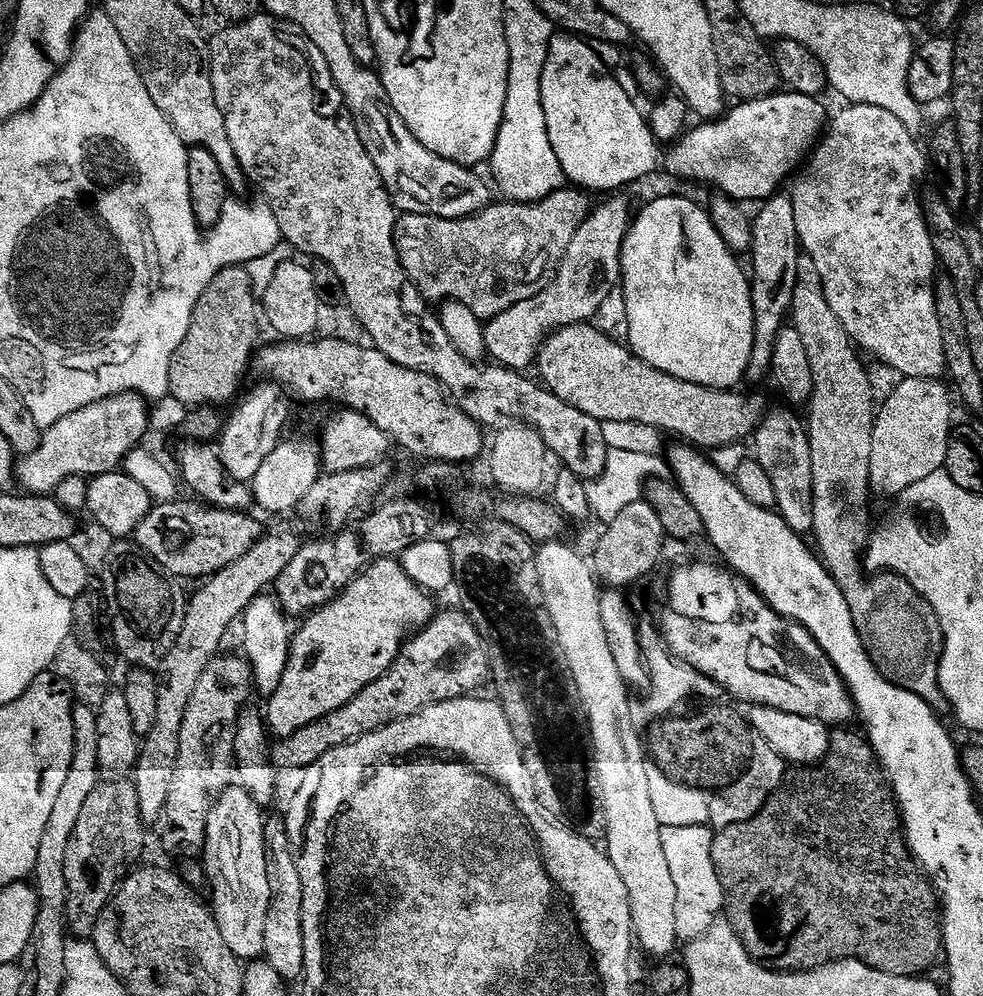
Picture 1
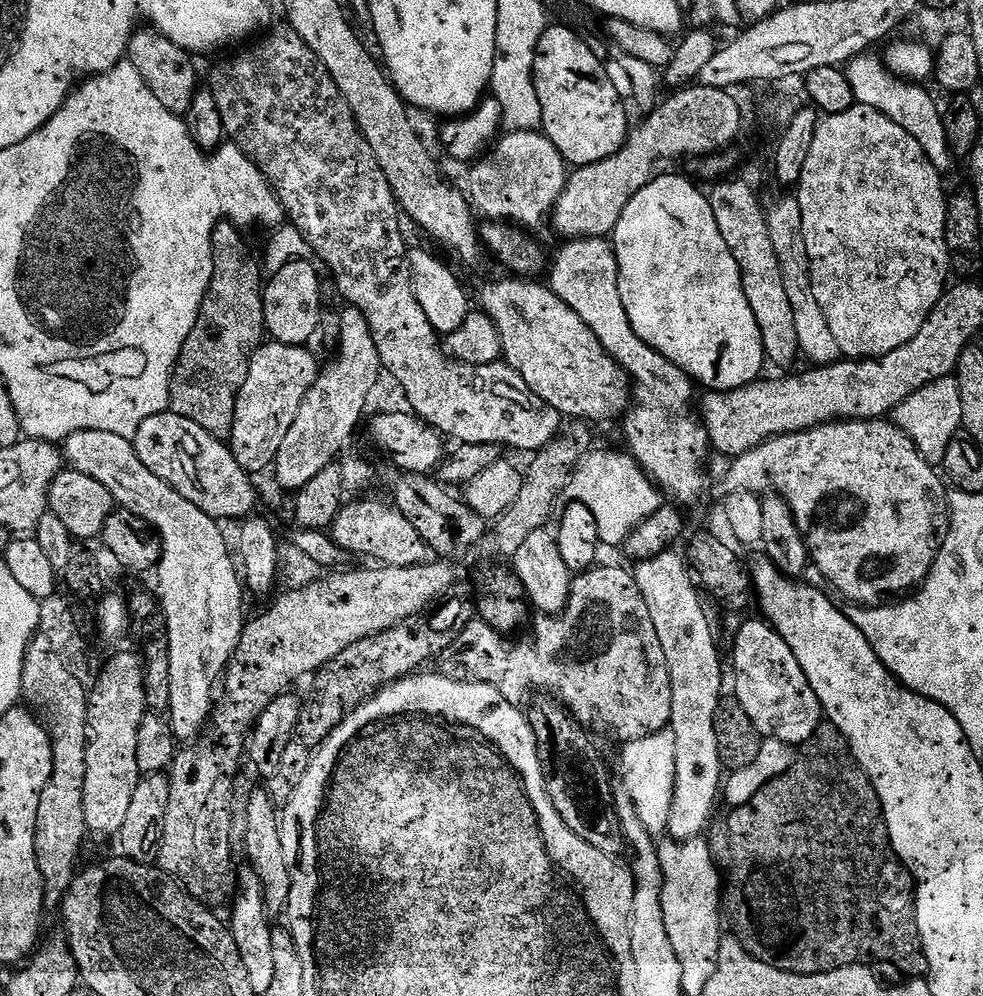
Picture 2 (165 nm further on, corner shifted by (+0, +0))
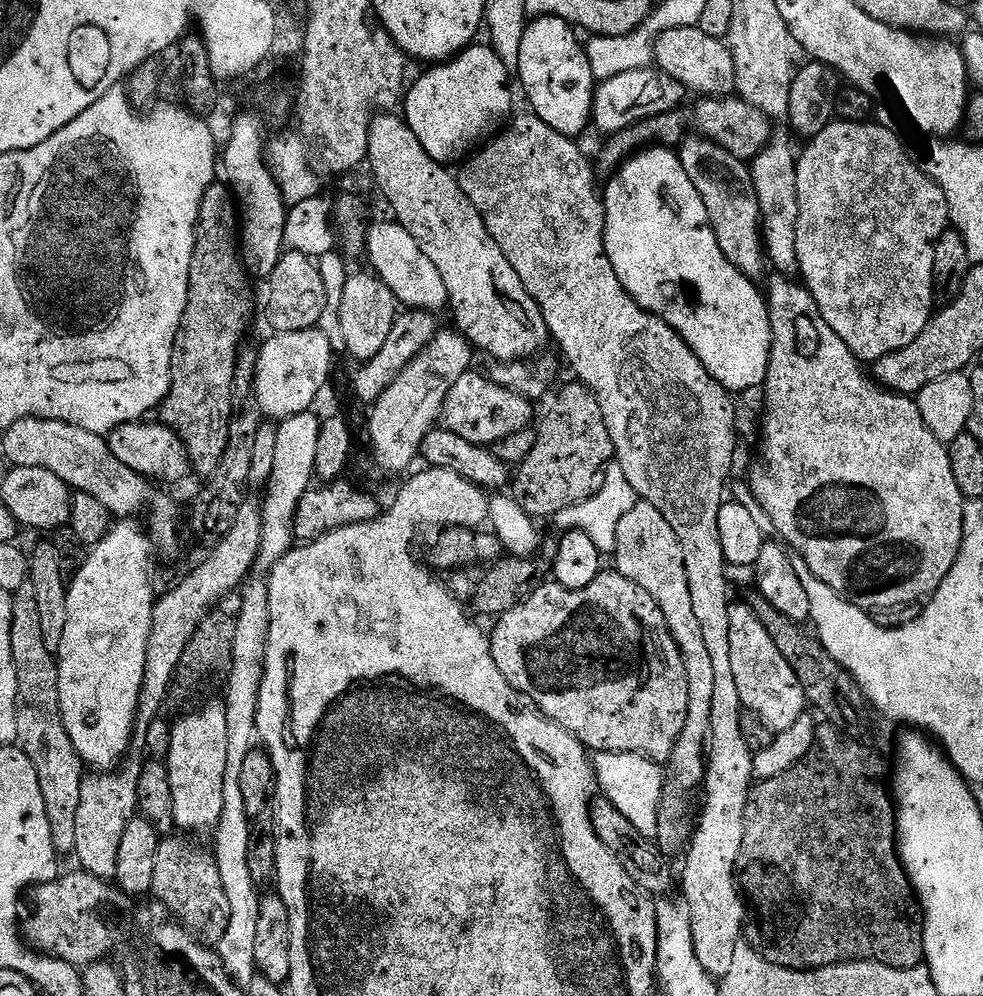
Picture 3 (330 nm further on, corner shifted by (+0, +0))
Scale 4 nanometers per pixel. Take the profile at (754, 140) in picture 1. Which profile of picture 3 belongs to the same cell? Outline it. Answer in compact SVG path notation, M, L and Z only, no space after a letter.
M537 16L529 19L514 72L520 75L520 84L528 95L531 115L563 136L580 138L590 128L598 81L591 72L586 47L578 44L572 26L562 18Z

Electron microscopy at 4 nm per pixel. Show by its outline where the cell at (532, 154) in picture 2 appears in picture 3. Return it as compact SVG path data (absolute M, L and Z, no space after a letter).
M531 114L518 116L499 135L489 139L463 165L465 168L458 172L458 179L462 190L466 194L466 198L470 198L470 202L476 207L478 214L482 214L482 222L486 222L486 230L490 230L494 242L498 242L498 246L502 246L510 266L514 266L514 270L518 270L518 276L522 278L529 294L534 298L534 302L538 302L538 306L546 318L548 333L554 344L560 347L561 354L568 359L569 366L576 371L575 379L588 387L598 398L598 406L602 406L602 418L606 418L606 430L610 430L610 438L614 442L614 450L616 451L614 460L615 463L619 464L622 474L626 474L626 482L630 482L630 486L634 486L637 497L643 503L654 506L658 510L658 514L662 514L662 518L666 518L666 522L670 522L670 526L674 530L674 534L678 534L678 542L682 546L682 562L686 562L686 582L690 582L690 598L694 605L694 614L698 618L698 626L702 630L702 639L706 642L712 669L714 669L714 695L710 710L710 730L712 734L706 749L706 771L702 785L702 807L698 812L698 823L692 833L691 845L686 852L686 857L688 856L688 869L684 872L685 897L683 896L683 899L687 903L690 922L692 923L694 954L698 958L698 962L702 962L702 970L706 970L706 974L710 974L713 978L722 978L730 971L730 965L732 959L734 959L734 946L738 946L742 942L742 933L746 928L746 904L742 899L738 883L736 863L738 862L738 854L742 850L742 834L746 826L746 802L754 787L754 777L752 775L754 770L754 762L752 761L754 753L742 734L742 714L746 709L742 698L738 694L738 686L734 682L734 669L730 659L729 569L726 567L726 561L722 554L722 538L718 538L718 514L720 513L720 507L726 503L726 485L733 475L733 473L731 474L732 459L736 456L736 408L732 405L733 397L708 373L706 366L702 366L702 362L698 362L698 358L690 350L687 342L662 317L642 310L638 306L638 302L634 302L634 298L630 298L630 294L622 286L618 274L614 274L614 266L606 254L606 246L604 245L604 201L598 188L596 192L596 176L592 173L592 164L584 157L583 150L576 145L579 143L571 136L558 134L558 130L546 126L546 122L542 122L536 116Z

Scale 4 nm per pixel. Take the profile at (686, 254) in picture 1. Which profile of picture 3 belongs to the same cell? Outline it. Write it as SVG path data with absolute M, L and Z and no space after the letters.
M648 146L637 151L635 155L624 161L622 167L611 177L612 182L608 189L603 189L602 199L604 201L604 245L606 254L614 266L614 274L622 282L622 286L638 302L642 310L650 314L660 316L676 331L684 341L690 346L690 350L706 366L706 370L718 383L730 394L736 392L748 392L751 388L763 389L764 381L768 378L768 363L770 362L770 346L772 345L772 327L770 326L770 314L768 313L768 301L765 293L760 292L753 281L747 280L741 272L735 268L722 254L722 246L718 246L718 238L712 229L710 218L706 214L706 205L702 202L702 194L694 186L690 174L682 166L679 155L668 146Z

